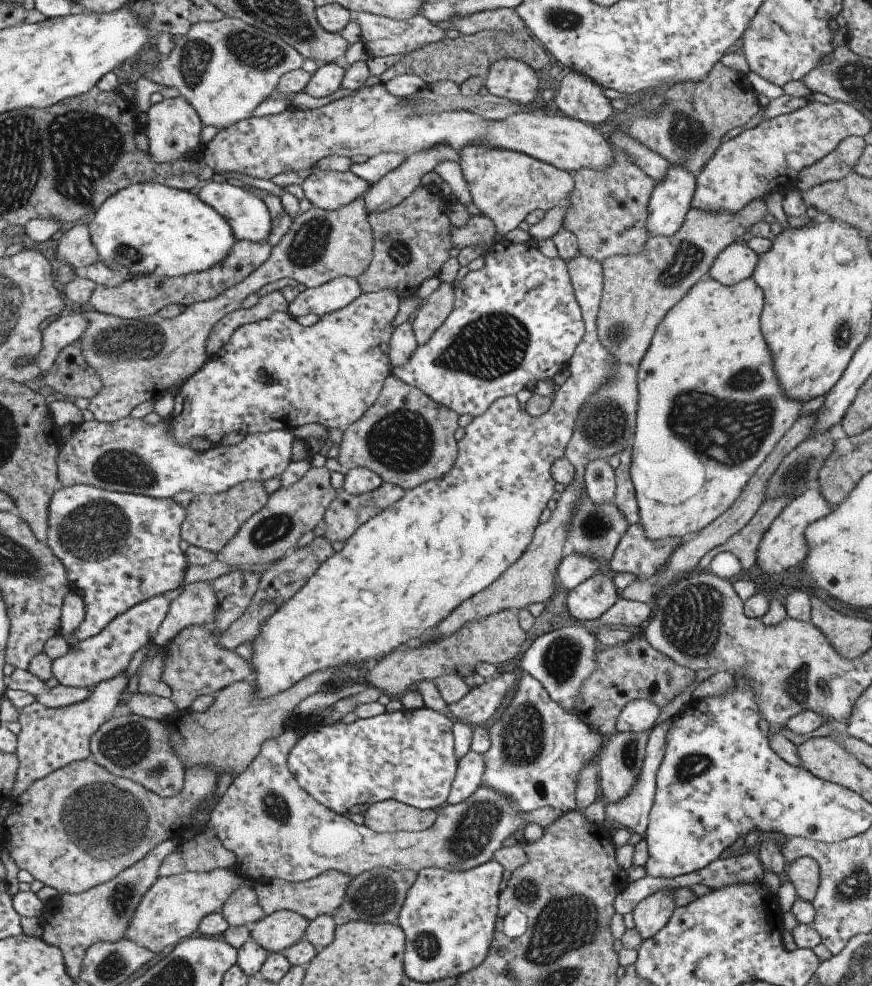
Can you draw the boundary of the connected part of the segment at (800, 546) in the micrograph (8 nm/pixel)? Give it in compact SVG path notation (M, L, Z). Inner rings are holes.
M816 487L809 488L803 494L793 498L788 504L775 516L775 520L771 522L771 526L763 532L759 544L757 544L757 552L755 552L755 563L757 568L763 574L777 574L785 570L797 566L799 562L803 562L805 554L807 554L807 542L805 542L805 528L811 526L811 522L817 522L819 518L831 514L831 506L829 502L819 494Z

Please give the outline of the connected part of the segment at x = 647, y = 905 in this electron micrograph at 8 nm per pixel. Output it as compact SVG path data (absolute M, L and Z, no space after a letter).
M659 888L659 892L649 894L643 898L633 911L633 929L642 941L655 936L667 923L671 912L676 906L673 904L674 888Z

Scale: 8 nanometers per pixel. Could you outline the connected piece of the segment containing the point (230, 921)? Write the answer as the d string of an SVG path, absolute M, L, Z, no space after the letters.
M247 883L235 888L218 911L228 927L250 927L264 918L263 910L257 906L255 891Z

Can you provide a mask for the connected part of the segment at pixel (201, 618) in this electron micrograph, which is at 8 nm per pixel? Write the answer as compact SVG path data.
M209 581L187 584L181 588L179 598L171 601L167 616L157 628L152 641L163 647L172 640L179 630L191 624L212 624L215 618L215 592Z

